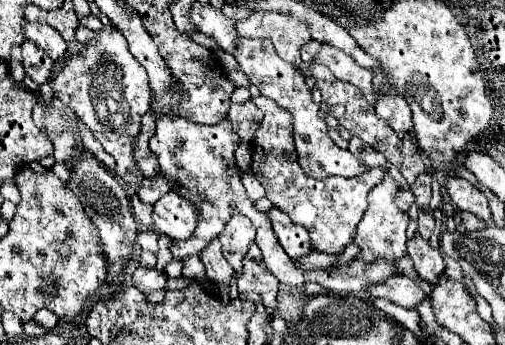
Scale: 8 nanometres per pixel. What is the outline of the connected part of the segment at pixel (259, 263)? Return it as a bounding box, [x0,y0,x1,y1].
[237,244,279,312]

